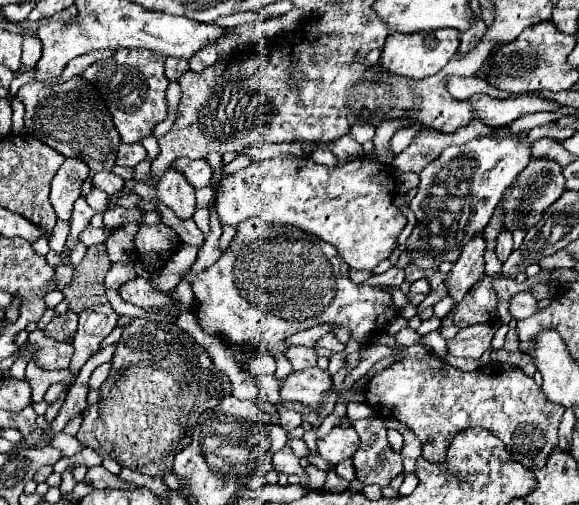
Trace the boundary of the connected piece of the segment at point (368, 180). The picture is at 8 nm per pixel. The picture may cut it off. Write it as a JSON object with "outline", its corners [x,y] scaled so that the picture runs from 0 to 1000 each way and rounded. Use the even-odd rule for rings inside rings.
{"outline":[[[485,305],[461,317],[434,321],[427,333],[389,349],[371,384],[371,416],[382,448],[402,448],[409,451],[413,440],[434,432],[434,428],[454,428],[465,444],[496,444],[509,448],[523,459],[544,463],[547,471],[575,483],[589,511],[603,523],[610,535],[644,535],[658,515],[672,511],[675,495],[686,487],[686,467],[699,448],[699,428],[689,420],[689,412],[679,404],[679,333],[655,317],[637,313],[617,313],[592,329],[558,329],[541,321],[537,313],[513,313],[503,305]]]}

